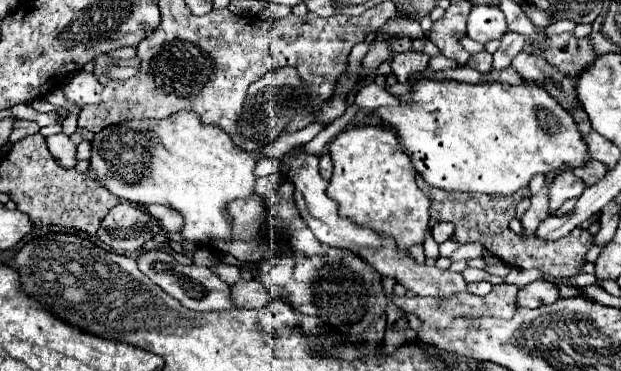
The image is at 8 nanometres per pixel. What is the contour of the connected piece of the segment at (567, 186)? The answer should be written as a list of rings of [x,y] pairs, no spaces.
[[[562,172],[560,176],[554,178],[552,186],[550,186],[550,208],[552,214],[570,198],[578,198],[584,192],[586,184],[584,180],[580,180],[578,176],[574,176],[572,172]]]

